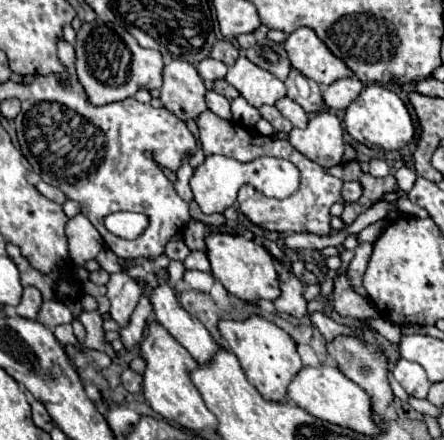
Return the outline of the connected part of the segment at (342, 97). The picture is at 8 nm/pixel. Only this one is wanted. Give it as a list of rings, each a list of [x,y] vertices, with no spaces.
[[[357,77],[337,79],[335,83],[323,89],[323,99],[331,109],[347,109],[357,99],[361,89],[363,89],[363,83]]]

